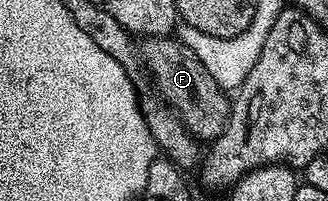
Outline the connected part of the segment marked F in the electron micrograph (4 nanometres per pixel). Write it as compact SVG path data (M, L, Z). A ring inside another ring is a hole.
M160 36L158 38L145 38L138 47L139 59L146 75L152 78L155 94L175 112L177 118L184 123L185 127L200 141L217 139L226 129L228 124L228 112L230 110L230 95L225 88L221 87L220 81L210 77L208 65L205 60L194 53L185 45L183 40L175 36Z

